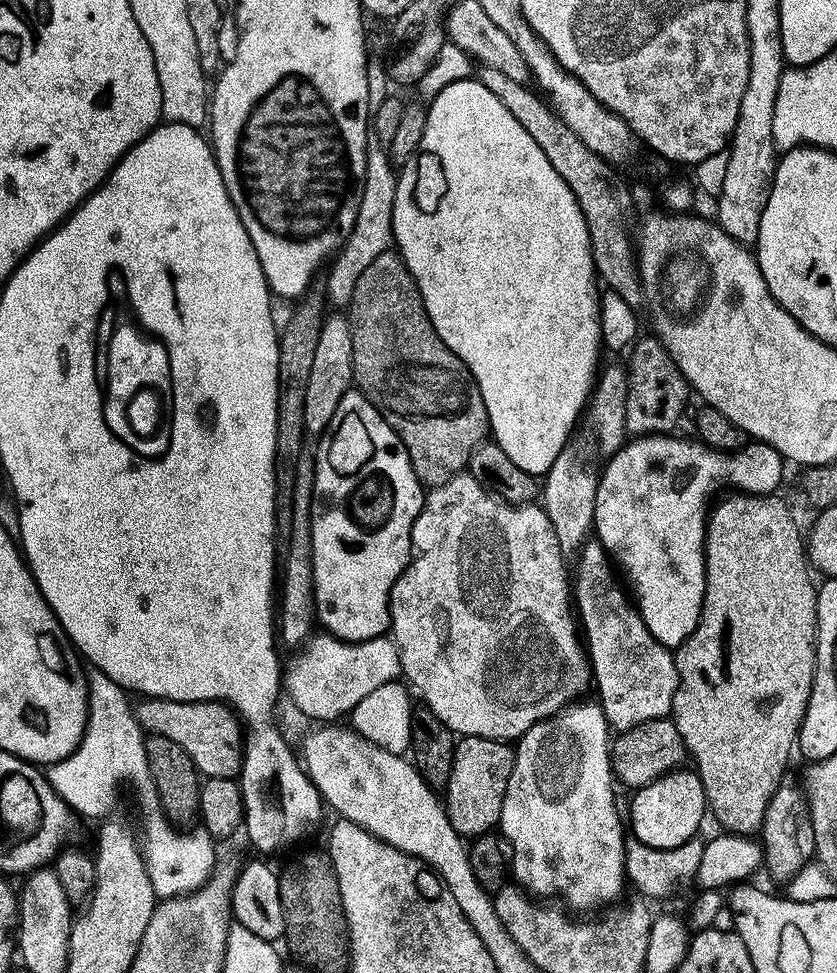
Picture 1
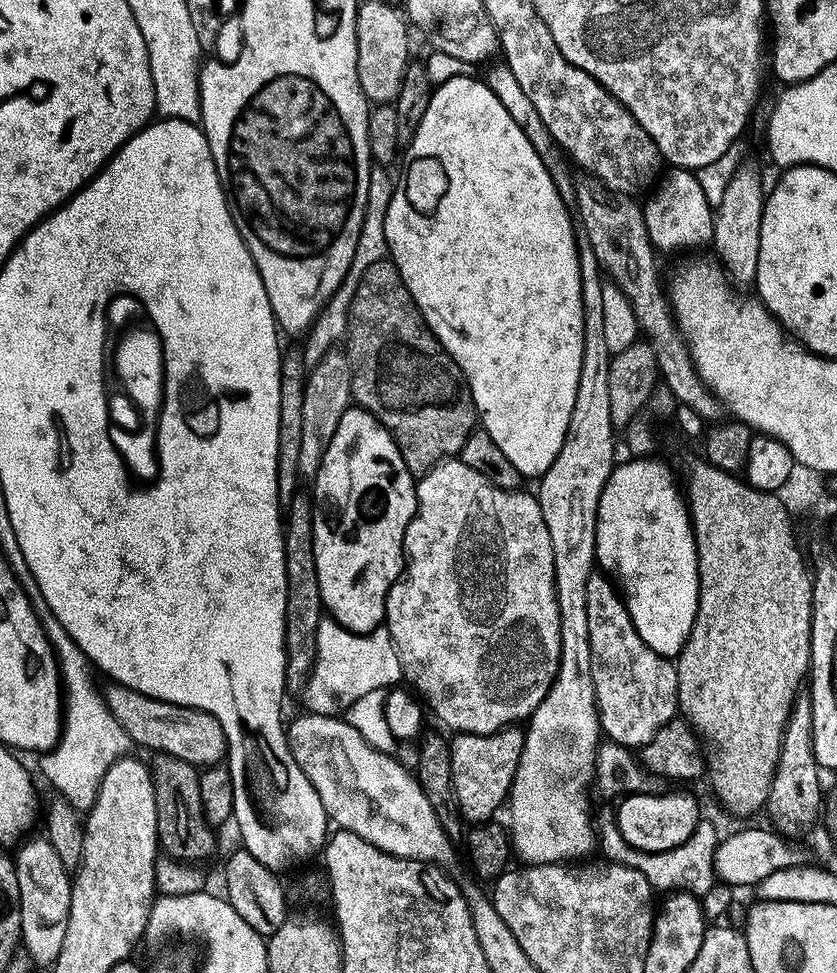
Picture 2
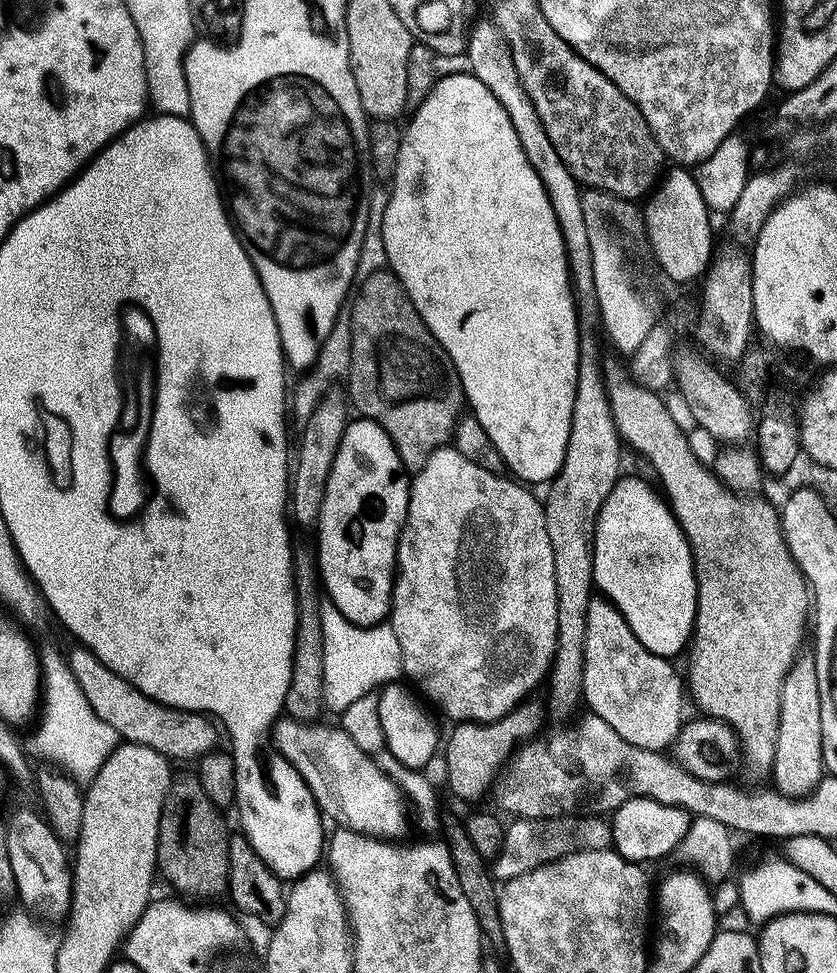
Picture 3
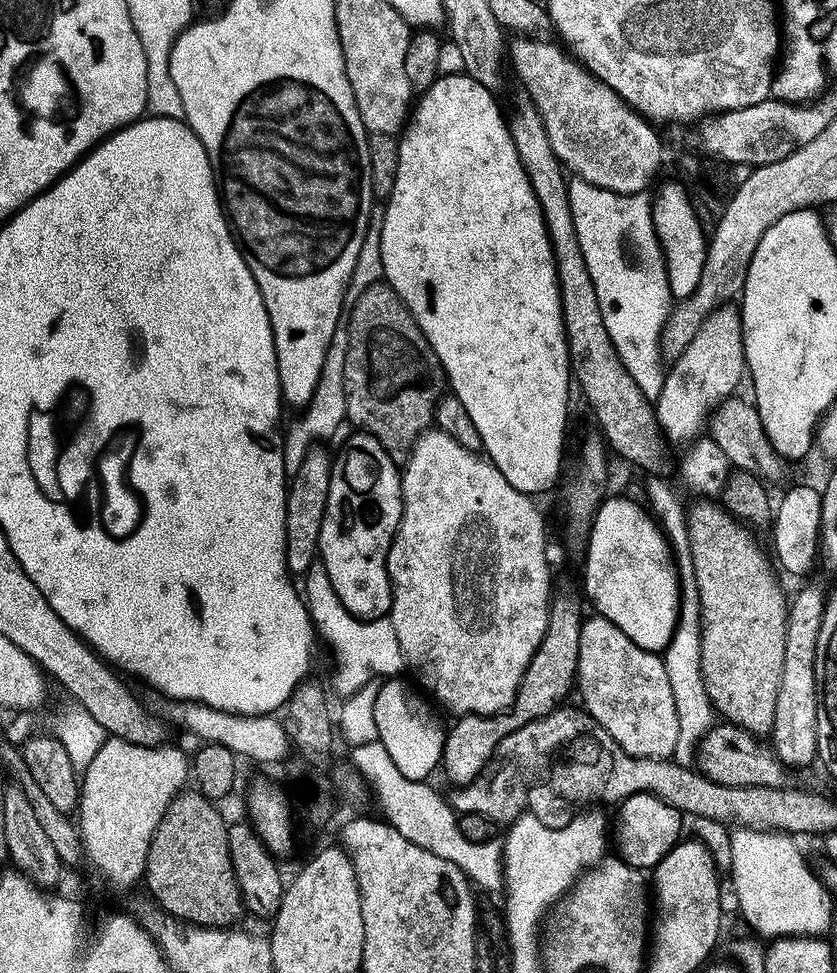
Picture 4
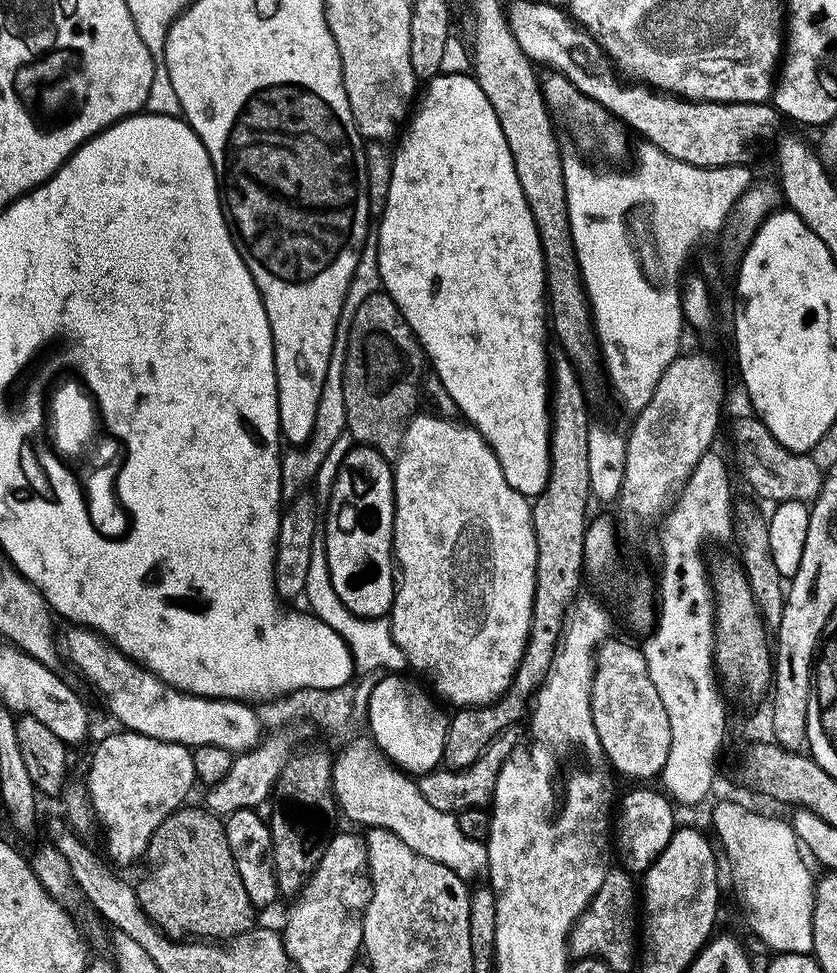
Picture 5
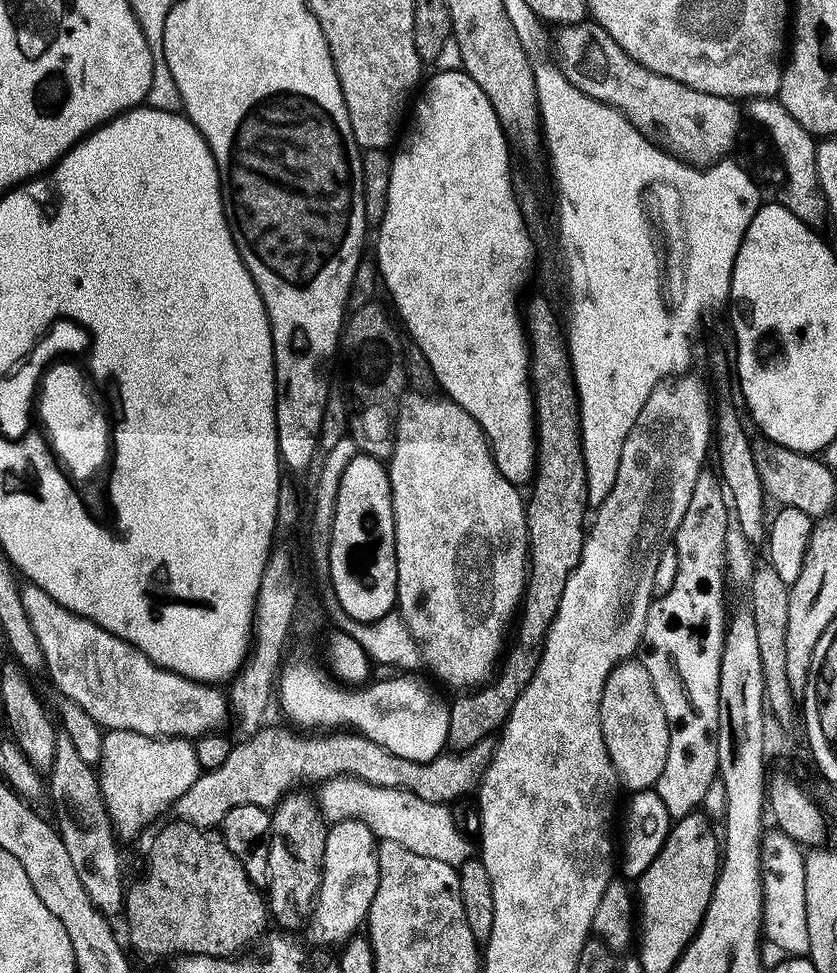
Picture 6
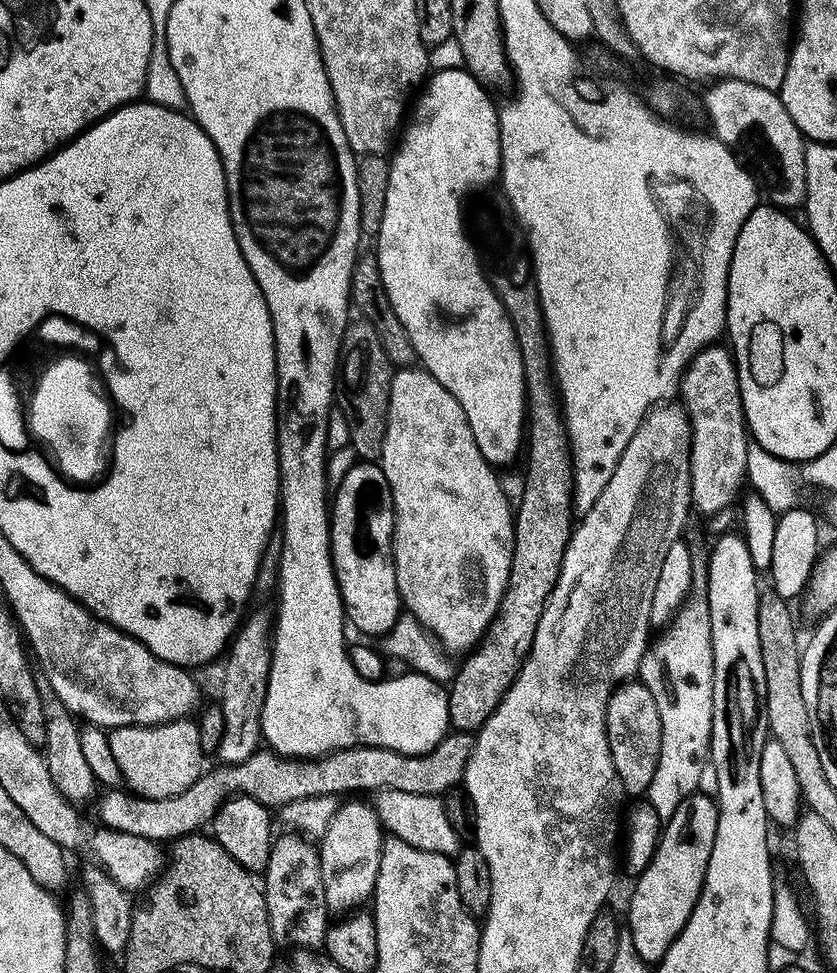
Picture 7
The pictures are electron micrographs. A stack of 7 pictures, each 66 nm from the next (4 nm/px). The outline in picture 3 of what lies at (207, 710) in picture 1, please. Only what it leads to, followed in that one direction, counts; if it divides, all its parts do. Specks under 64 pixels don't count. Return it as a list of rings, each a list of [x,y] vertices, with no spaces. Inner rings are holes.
[[[72,647],[76,648],[67,649],[66,652],[70,674],[74,674],[78,686],[82,686],[82,694],[86,694],[86,702],[90,702],[94,714],[98,714],[98,718],[109,723],[117,737],[127,743],[154,749],[155,752],[173,761],[192,759],[195,761],[217,747],[213,721],[201,713],[167,708],[165,704],[151,700],[130,682],[126,682],[126,678],[114,674],[114,670],[105,666],[89,648]]]

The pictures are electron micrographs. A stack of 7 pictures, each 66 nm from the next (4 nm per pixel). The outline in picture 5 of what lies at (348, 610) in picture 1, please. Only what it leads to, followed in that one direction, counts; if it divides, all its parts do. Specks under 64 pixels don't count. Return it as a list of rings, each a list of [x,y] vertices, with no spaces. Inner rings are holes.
[[[371,446],[352,447],[346,458],[342,458],[326,511],[328,520],[326,516],[322,535],[330,566],[330,582],[334,582],[338,598],[342,598],[355,616],[387,617],[392,611],[397,581],[392,555],[396,481],[393,465],[384,453]]]

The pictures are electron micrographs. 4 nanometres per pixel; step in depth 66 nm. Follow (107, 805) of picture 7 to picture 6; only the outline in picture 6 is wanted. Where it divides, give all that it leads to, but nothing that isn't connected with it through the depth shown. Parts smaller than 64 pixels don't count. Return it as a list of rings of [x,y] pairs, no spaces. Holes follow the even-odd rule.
[[[263,726],[252,736],[243,739],[242,744],[233,743],[226,762],[222,762],[222,766],[209,772],[201,771],[194,786],[190,786],[190,790],[186,790],[186,794],[182,794],[182,798],[178,798],[178,802],[174,805],[175,819],[185,820],[187,824],[193,824],[199,828],[215,829],[224,821],[226,814],[230,814],[230,810],[234,810],[234,806],[249,804],[271,810],[289,792],[299,789],[301,786],[312,786],[308,784],[319,785],[323,781],[333,780],[335,776],[353,776],[362,782],[370,782],[374,786],[401,788],[410,794],[418,794],[418,798],[423,798],[425,802],[448,806],[477,791],[480,780],[484,777],[484,767],[487,766],[493,749],[491,743],[481,742],[472,748],[445,750],[439,756],[435,756],[433,760],[414,762],[410,758],[398,758],[398,754],[378,746],[378,742],[351,730],[332,730],[327,734],[301,734],[291,727],[283,727]]]

